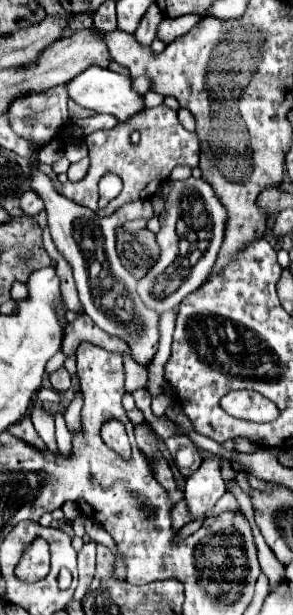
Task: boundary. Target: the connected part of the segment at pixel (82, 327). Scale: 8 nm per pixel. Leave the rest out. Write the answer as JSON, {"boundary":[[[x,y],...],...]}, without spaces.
{"boundary":[[[87,315],[77,317],[73,323],[67,323],[65,327],[65,339],[63,339],[63,351],[65,355],[75,355],[79,343],[93,343],[105,351],[113,353],[129,353],[129,347],[119,337],[111,337],[109,333],[101,331]]]}

